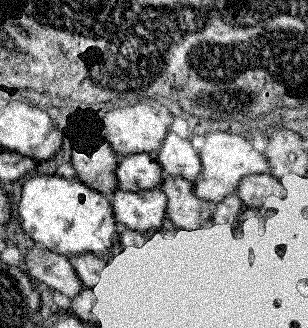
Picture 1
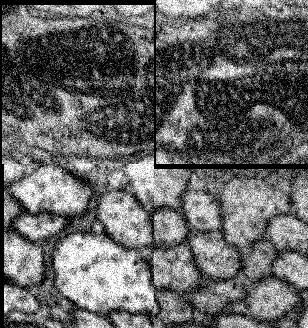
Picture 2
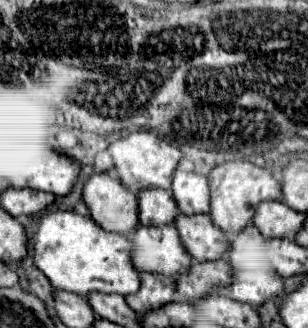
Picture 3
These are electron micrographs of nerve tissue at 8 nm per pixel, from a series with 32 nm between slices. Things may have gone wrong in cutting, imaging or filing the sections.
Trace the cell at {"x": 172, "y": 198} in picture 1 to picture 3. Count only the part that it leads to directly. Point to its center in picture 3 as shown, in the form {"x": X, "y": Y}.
{"x": 205, "y": 242}

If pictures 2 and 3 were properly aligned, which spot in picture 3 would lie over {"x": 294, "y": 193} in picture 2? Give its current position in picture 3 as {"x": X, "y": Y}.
{"x": 280, "y": 179}

